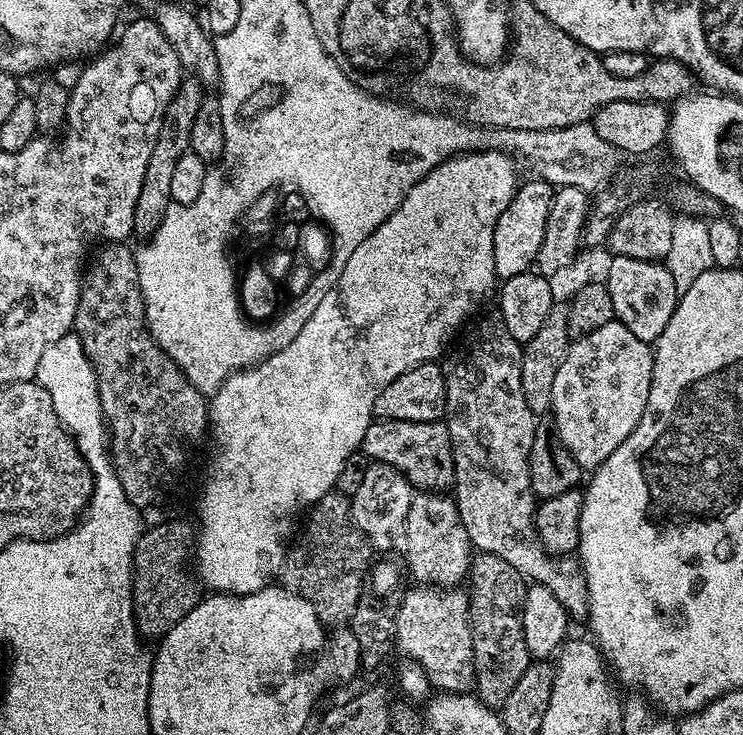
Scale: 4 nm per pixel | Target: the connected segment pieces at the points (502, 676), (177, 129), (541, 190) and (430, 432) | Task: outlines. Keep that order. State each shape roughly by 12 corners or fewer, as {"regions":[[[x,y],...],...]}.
{"regions":[[[473,555],[468,624],[474,692],[503,709],[530,663],[526,580]],[[184,78],[150,153],[133,233],[147,238],[173,203],[174,165],[190,151],[205,85]],[[519,185],[494,226],[501,281],[536,263],[553,185]],[[373,419],[362,451],[413,489],[456,482],[447,423]]]}

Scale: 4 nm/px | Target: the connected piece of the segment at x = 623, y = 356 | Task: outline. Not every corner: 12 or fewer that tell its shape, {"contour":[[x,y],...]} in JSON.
{"contour":[[613,318],[569,343],[550,419],[582,470],[638,426],[651,343]]}

